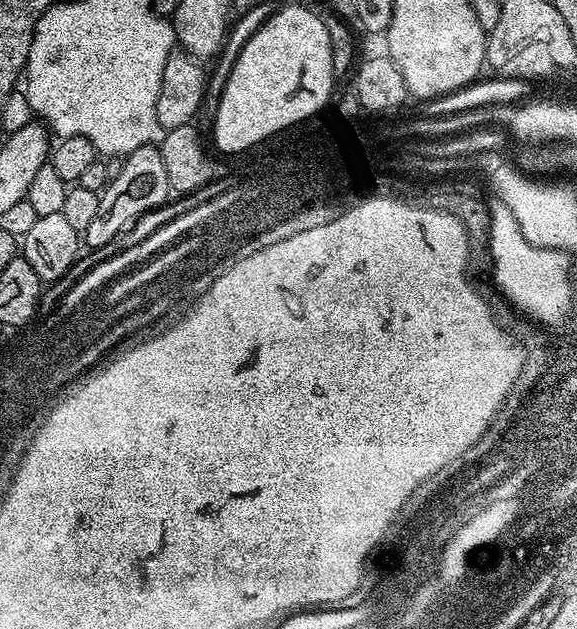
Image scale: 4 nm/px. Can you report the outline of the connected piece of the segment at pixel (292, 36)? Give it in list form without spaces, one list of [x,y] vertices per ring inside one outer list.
[[[288,4],[278,9],[237,54],[216,108],[216,125],[212,128],[211,139],[214,144],[224,144],[224,148],[244,148],[244,144],[252,144],[256,136],[280,128],[280,124],[288,124],[288,120],[300,120],[300,116],[310,119],[308,112],[319,110],[320,104],[324,104],[324,96],[333,96],[332,83],[332,39],[325,17],[300,4]]]

